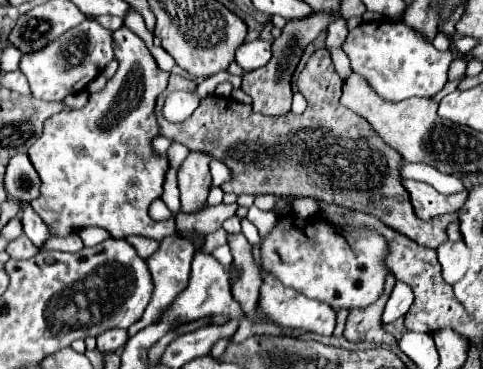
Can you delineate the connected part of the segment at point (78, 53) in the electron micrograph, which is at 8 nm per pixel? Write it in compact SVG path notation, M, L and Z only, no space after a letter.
M84 21L78 27L66 31L66 35L62 35L58 43L46 47L46 51L24 55L20 61L20 71L28 77L32 95L36 99L62 101L70 93L84 91L112 59L112 31L106 31L96 21Z

